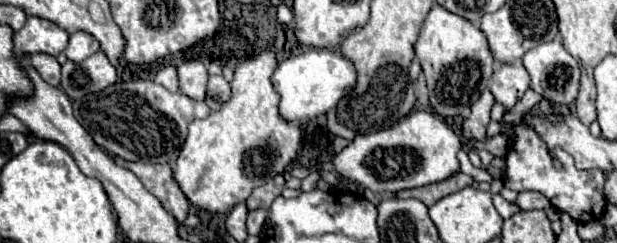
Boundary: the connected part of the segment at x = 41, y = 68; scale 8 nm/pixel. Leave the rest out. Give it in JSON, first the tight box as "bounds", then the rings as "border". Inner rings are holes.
{"bounds":[30,54,60,86],"border":[[[32,54],[30,64],[36,68],[36,72],[42,76],[44,82],[48,82],[52,86],[60,86],[60,64],[54,56]]]}

